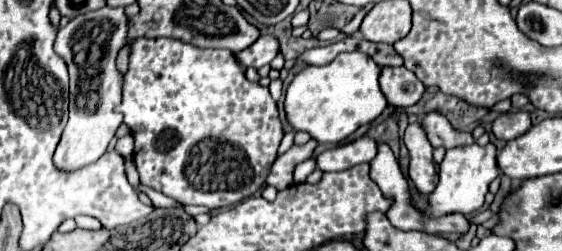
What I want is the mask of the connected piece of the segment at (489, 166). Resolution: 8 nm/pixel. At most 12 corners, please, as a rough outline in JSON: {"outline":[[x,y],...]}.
{"outline":[[496,148],[446,152],[428,214],[474,214],[500,176]]}

